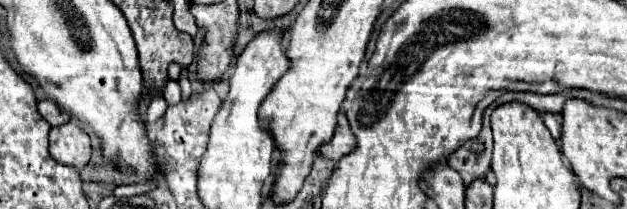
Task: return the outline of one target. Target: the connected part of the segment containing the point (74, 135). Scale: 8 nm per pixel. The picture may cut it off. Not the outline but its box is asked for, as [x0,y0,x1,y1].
[50,121,90,171]

